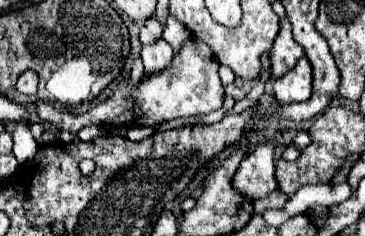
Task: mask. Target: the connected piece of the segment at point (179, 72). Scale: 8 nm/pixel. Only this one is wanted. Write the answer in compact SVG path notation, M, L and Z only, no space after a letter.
M187 39L185 45L181 47L181 51L175 55L173 65L163 71L157 73L155 77L151 77L149 81L141 81L139 87L131 89L127 81L119 83L119 87L115 89L115 93L95 105L91 109L91 113L83 113L83 115L71 115L71 113L61 113L55 107L51 107L49 103L39 101L39 117L43 121L51 121L55 123L59 129L67 129L69 133L79 133L79 129L87 127L87 125L147 125L147 127L155 127L163 121L171 121L177 117L189 117L189 115L201 115L201 113L211 113L215 109L221 107L223 103L223 85L221 79L217 75L217 61L215 55L209 51L209 47L205 47L199 41Z

